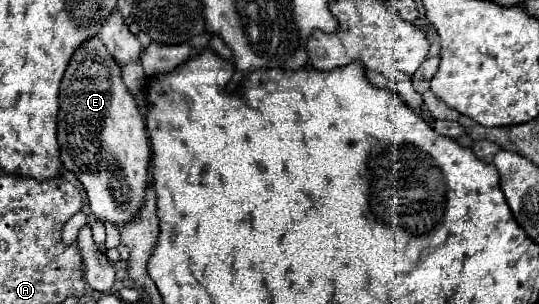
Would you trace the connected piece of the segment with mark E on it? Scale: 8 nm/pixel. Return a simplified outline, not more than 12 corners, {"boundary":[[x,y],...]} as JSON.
{"boundary":[[99,38],[61,82],[63,166],[101,222],[145,202],[145,118]]}

